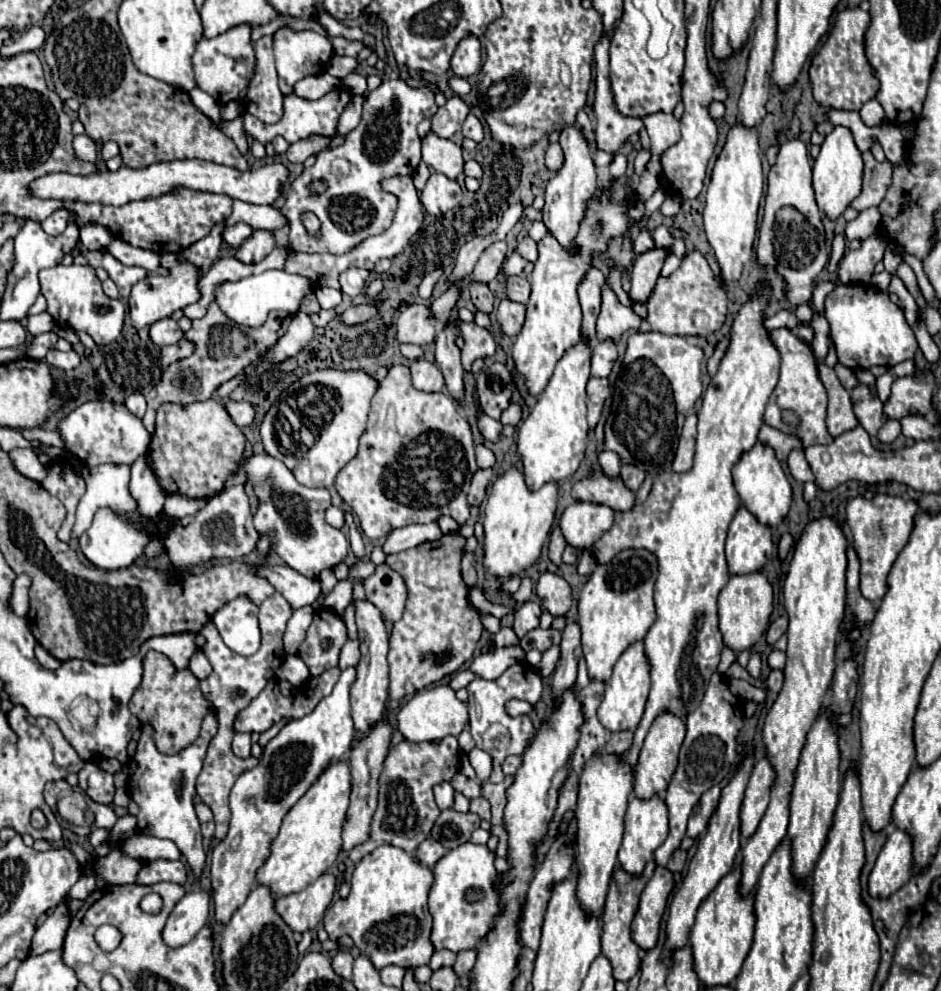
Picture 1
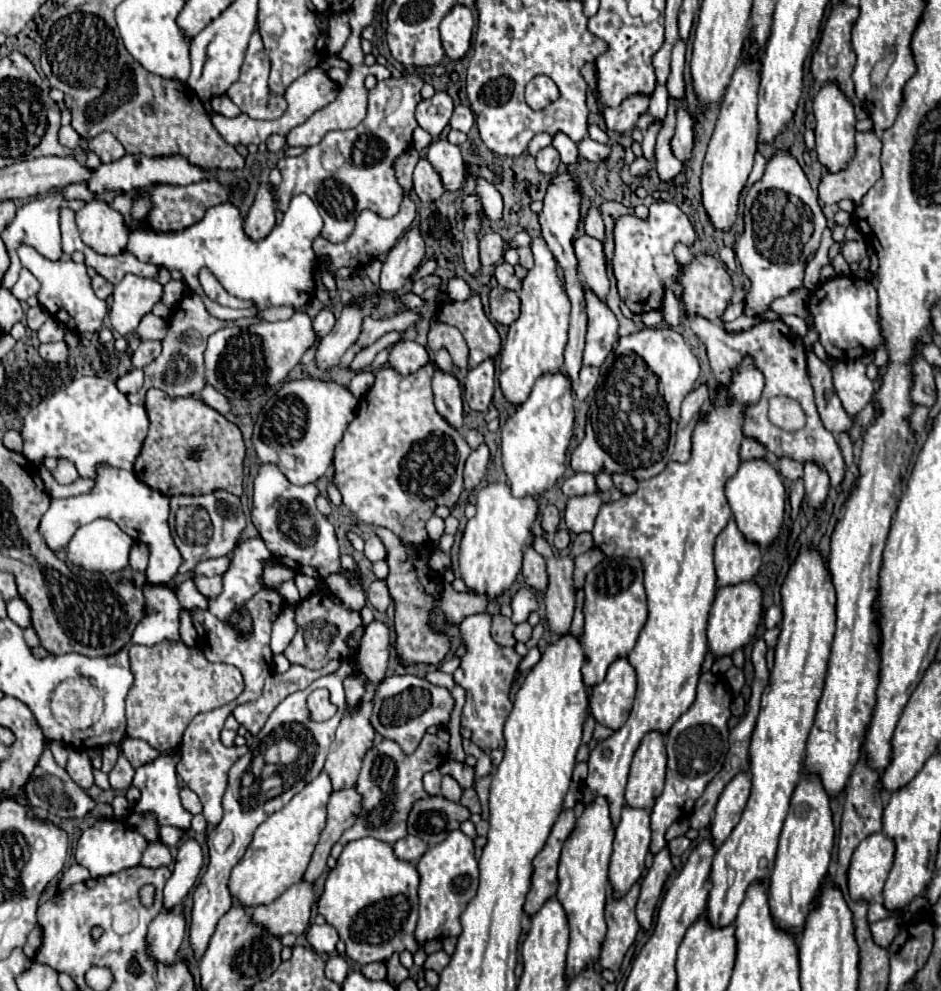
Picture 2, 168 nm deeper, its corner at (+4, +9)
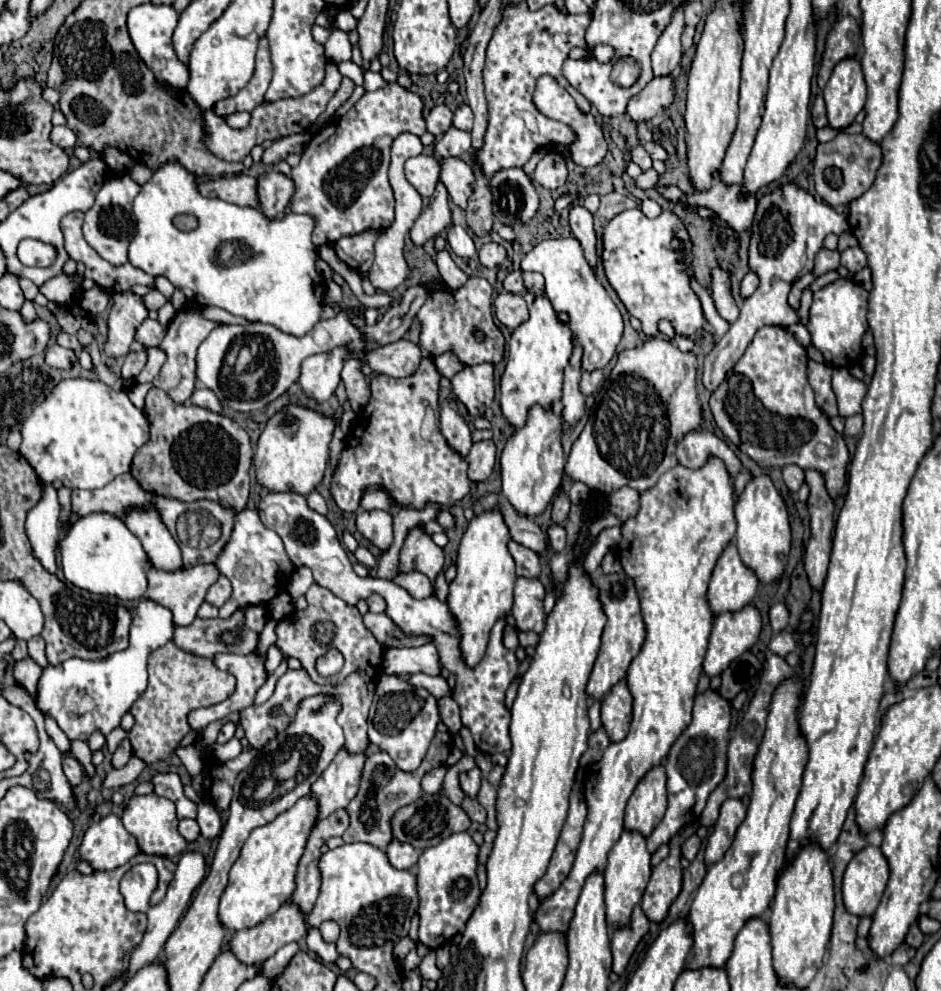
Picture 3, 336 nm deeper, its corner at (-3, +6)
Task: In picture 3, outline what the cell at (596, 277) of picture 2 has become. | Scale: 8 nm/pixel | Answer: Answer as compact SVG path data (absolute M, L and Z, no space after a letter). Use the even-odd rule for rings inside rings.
M574 204L570 208L568 222L570 222L572 234L578 238L578 242L584 248L588 264L594 268L596 266L596 234L594 234L594 228L592 228L592 214L584 206Z

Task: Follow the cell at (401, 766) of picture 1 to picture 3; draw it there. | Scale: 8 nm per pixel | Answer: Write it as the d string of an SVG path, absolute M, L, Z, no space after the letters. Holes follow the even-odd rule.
M436 732L434 740L432 740L432 744L428 748L426 758L422 760L420 768L416 768L414 772L400 770L386 752L370 754L366 758L366 762L364 762L364 770L362 770L362 778L360 778L360 790L354 796L354 800L346 806L346 812L350 816L350 826L342 834L344 842L346 844L348 842L366 842L366 844L372 844L372 846L384 850L392 840L392 828L390 828L392 814L398 808L416 802L424 794L422 786L420 786L422 776L428 770L442 766L446 762L446 758L448 758L450 750L452 750L452 736L448 732Z

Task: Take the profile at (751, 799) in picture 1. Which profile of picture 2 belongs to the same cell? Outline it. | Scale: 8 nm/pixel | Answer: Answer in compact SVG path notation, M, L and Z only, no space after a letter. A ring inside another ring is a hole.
M741 771L723 789L711 823L711 835L715 847L719 847L729 837L733 825L737 825L737 821L741 819L741 809L745 809L745 801L749 799L749 785L751 785L749 771Z

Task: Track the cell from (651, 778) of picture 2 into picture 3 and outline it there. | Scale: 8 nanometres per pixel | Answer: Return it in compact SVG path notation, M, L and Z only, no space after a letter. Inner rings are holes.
M652 768L636 786L624 814L624 830L640 832L644 838L652 834L666 812L666 776L664 768Z

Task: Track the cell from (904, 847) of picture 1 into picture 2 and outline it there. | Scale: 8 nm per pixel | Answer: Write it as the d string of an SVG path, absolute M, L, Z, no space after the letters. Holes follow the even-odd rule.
M873 833L873 837L861 841L849 867L849 895L853 901L871 901L883 891L893 857L895 841L885 833Z

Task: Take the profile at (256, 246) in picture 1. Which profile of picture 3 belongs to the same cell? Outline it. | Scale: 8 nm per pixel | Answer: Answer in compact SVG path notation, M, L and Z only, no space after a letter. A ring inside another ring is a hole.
M266 172L258 178L258 198L260 210L268 218L276 218L284 212L294 194L294 184L282 172Z

